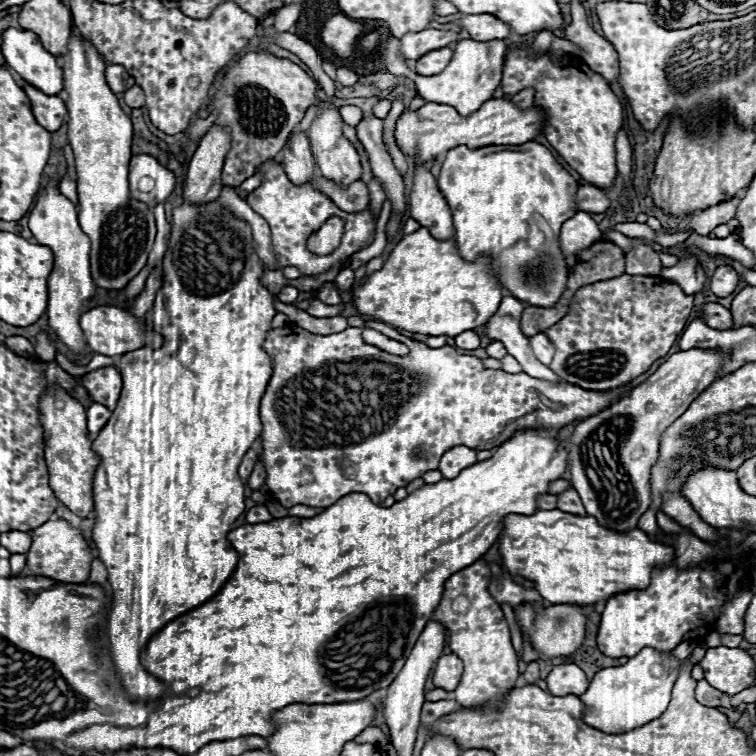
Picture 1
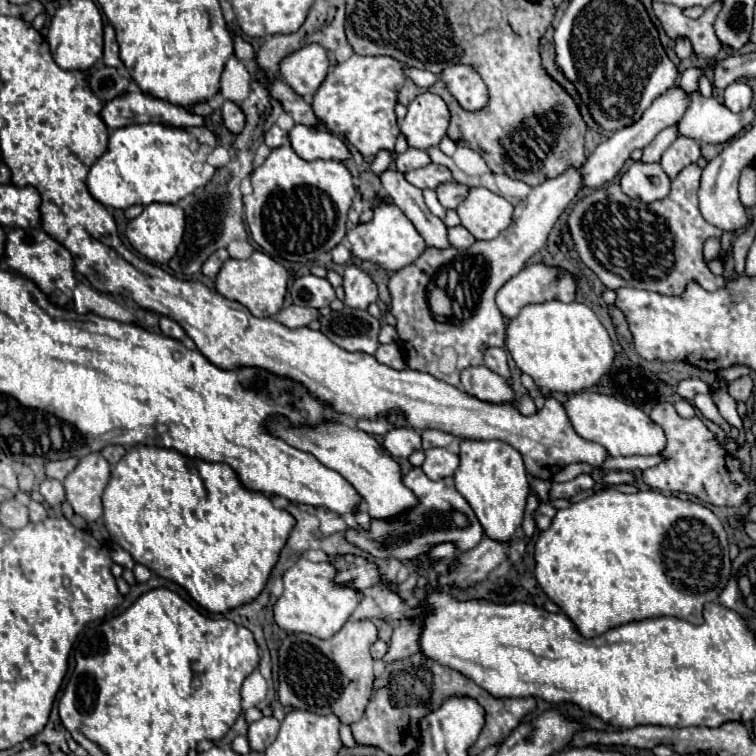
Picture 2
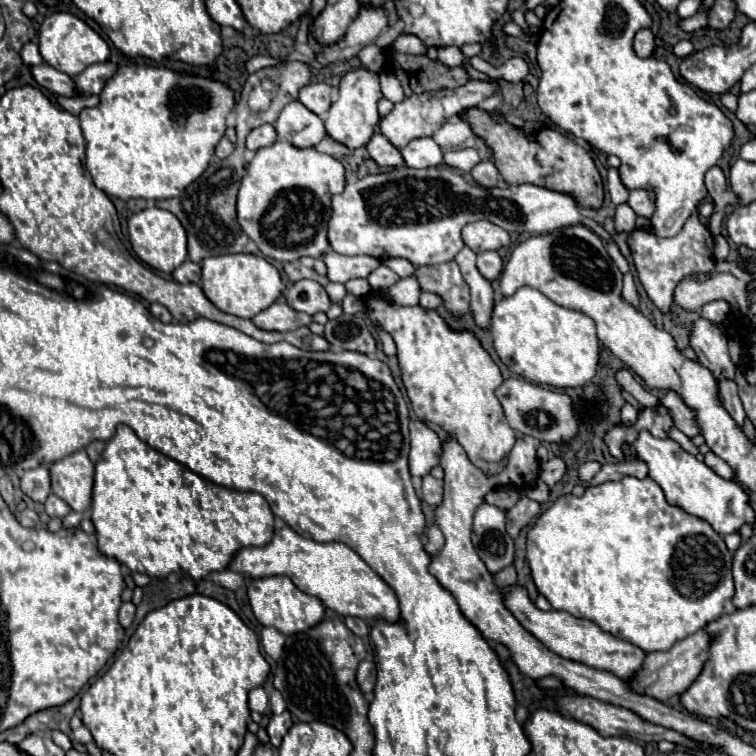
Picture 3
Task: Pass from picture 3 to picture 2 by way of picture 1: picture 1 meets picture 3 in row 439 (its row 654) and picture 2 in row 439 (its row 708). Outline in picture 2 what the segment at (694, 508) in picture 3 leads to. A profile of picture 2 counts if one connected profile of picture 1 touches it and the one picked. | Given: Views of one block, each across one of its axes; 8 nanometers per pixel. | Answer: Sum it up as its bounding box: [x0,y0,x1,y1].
[562,392,664,456]

